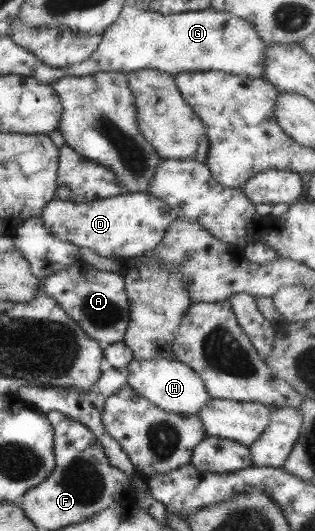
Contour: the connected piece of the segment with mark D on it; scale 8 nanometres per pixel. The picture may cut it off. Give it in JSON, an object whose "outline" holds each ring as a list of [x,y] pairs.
{"outline":[[[149,192],[121,193],[87,203],[53,198],[43,208],[41,219],[51,233],[77,248],[95,251],[101,257],[139,258],[152,253],[178,211]]]}

